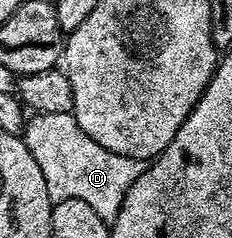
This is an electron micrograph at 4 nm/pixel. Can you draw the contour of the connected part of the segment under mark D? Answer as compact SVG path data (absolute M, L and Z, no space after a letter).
M72 112L36 113L26 123L23 139L27 150L31 150L31 158L35 158L39 170L43 170L43 182L47 182L49 199L56 202L79 198L79 202L87 202L87 206L91 206L91 210L95 210L95 214L106 222L117 217L127 190L135 186L147 167L146 161L139 158L127 158L123 154L103 150L99 142L83 134Z

